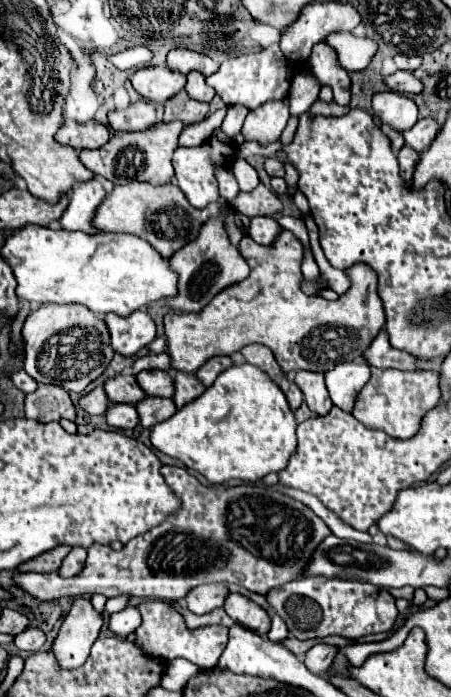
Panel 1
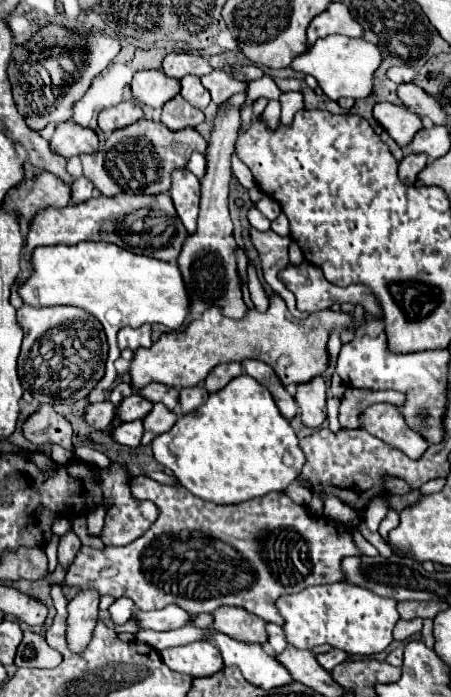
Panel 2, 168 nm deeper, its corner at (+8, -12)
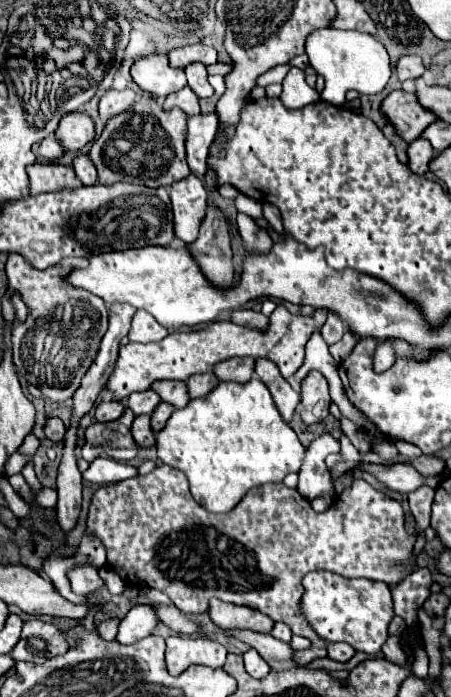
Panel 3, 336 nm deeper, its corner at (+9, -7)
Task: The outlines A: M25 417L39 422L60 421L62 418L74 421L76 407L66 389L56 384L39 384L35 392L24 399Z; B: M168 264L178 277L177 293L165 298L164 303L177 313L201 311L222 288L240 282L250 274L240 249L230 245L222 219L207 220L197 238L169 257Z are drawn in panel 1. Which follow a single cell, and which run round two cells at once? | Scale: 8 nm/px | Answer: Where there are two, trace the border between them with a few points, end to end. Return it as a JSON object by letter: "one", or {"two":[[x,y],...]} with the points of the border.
{"A":"one","B":"one"}

